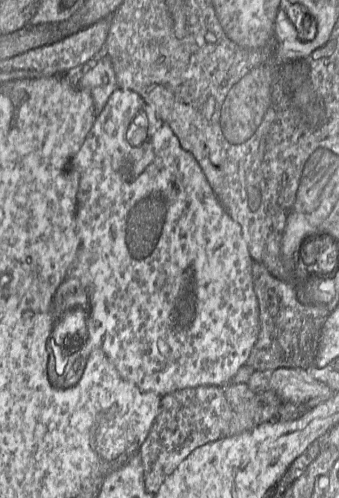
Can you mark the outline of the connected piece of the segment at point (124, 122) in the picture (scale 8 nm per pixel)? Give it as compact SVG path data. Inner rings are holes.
M118 87L103 110L97 114L83 145L72 158L69 169L79 174L76 211L79 248L64 280L54 294L54 314L83 310L87 318L87 328L86 333L80 335L100 335L102 344L96 348L105 353L123 380L142 391L154 392L163 397L185 388L209 385L223 387L230 384L239 369L247 363L260 330L259 307L252 277L253 259L240 225L230 217L218 200L197 160L181 147L170 126L139 94Z

